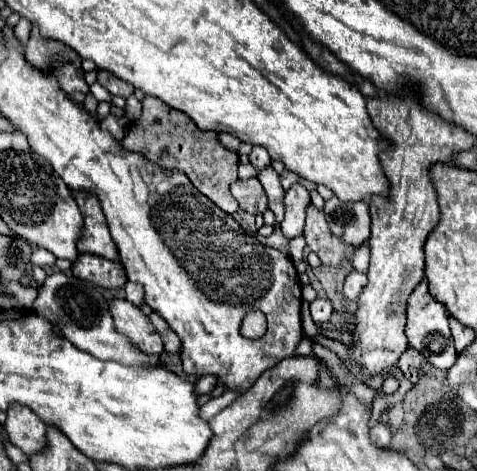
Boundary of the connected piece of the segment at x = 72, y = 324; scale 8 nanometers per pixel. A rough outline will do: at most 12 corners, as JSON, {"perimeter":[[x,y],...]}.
{"perimeter":[[62,271],[32,311],[74,347],[124,365],[158,365],[116,333],[104,295]]}

